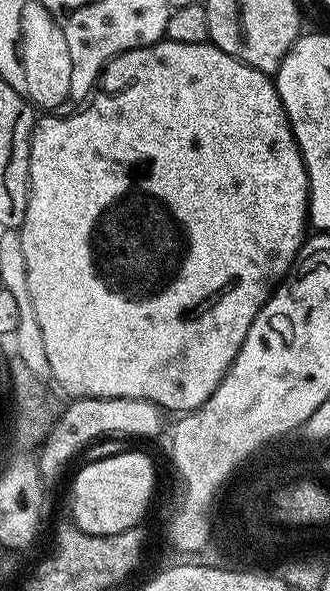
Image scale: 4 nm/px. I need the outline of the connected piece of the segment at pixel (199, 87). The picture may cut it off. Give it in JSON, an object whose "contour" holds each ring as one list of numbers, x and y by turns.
{"contour":[[166,39,147,47,137,47,131,51,125,51,103,67,100,79,101,82,106,82,106,91,100,92,98,96,95,94,85,104,87,107,83,111,78,111,75,115,47,114,42,117,46,119,39,118,35,122,34,130,30,133,30,196,24,213,24,221,20,228,20,245,24,249,24,265,28,275,26,293,30,295,36,321,40,321,40,333,44,336,44,349,48,352,50,375,70,394,70,397,74,399,103,399,104,397,143,399,149,403,154,403,166,413,170,413,170,411,178,411,177,413,195,411,197,407,204,405,204,401,208,401,208,397,212,397,216,385,220,385,220,381,228,373,228,369,234,363,236,353,240,353,240,345,244,345,244,337,248,337,248,329,252,329,252,321,256,321,260,309,269,301,271,290,285,280,290,268,294,265,294,260,298,258,298,251,308,238,310,182,308,181,306,166,294,140,286,110,278,96,275,80,264,72,257,71,252,65,241,63,236,57,224,53,209,41,196,45,184,45]]}

